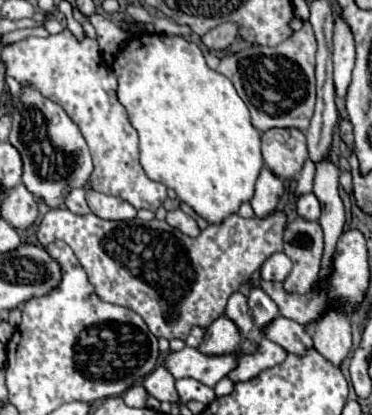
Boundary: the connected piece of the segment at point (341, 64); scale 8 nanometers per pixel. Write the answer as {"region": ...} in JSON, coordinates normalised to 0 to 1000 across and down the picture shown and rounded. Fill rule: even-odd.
{"region":[[[906,41],[901,46],[901,84],[895,84],[895,195],[906,234],[927,234],[933,210],[944,200],[944,171],[954,152],[954,108],[933,55]]]}

